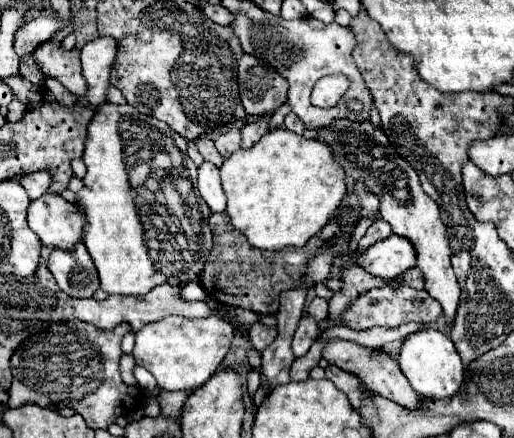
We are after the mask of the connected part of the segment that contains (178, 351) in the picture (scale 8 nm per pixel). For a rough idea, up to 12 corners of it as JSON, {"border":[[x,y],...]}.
{"border":[[219,314],[167,316],[133,356],[163,390],[203,386],[235,328]]}

